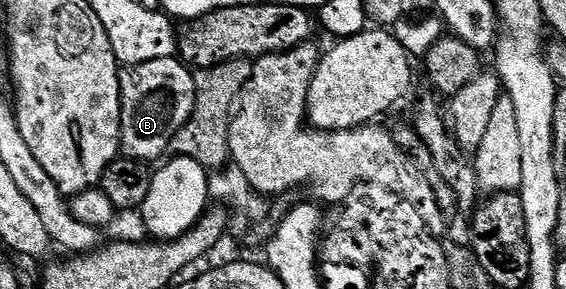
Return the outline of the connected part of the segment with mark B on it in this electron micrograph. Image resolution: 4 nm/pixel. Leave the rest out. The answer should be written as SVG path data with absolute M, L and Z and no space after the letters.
M161 58L148 60L144 64L125 67L119 77L120 96L122 97L122 144L121 153L140 162L154 164L169 151L172 136L189 120L196 102L195 71L181 58Z

